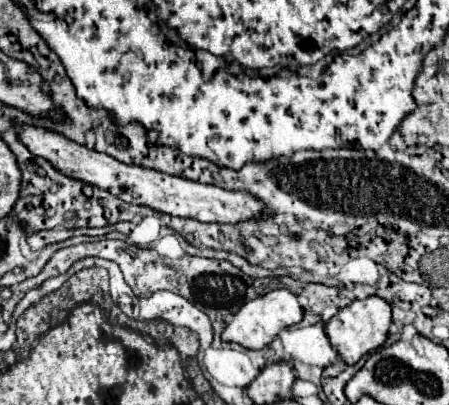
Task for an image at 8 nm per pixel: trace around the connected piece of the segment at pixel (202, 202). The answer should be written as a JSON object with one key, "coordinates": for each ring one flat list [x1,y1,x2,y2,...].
{"coordinates":[[18,126,18,140,34,154,44,160,48,160,58,172,66,174,68,178,88,182,92,186,98,186,102,190,108,190,116,198,128,202,128,204,138,204,138,206,148,206,152,210,170,214,170,216,180,216,180,218,194,218,200,222,218,222,218,224,238,224,244,220,258,220,266,216,266,206,262,200,254,198,248,192,230,192,224,188,218,188,214,184,200,184,194,180,170,176,158,170,142,168,142,166,130,166,124,162,118,162,116,158,90,150,82,144,76,144,68,140,62,134,50,132,46,128,38,126]]}

